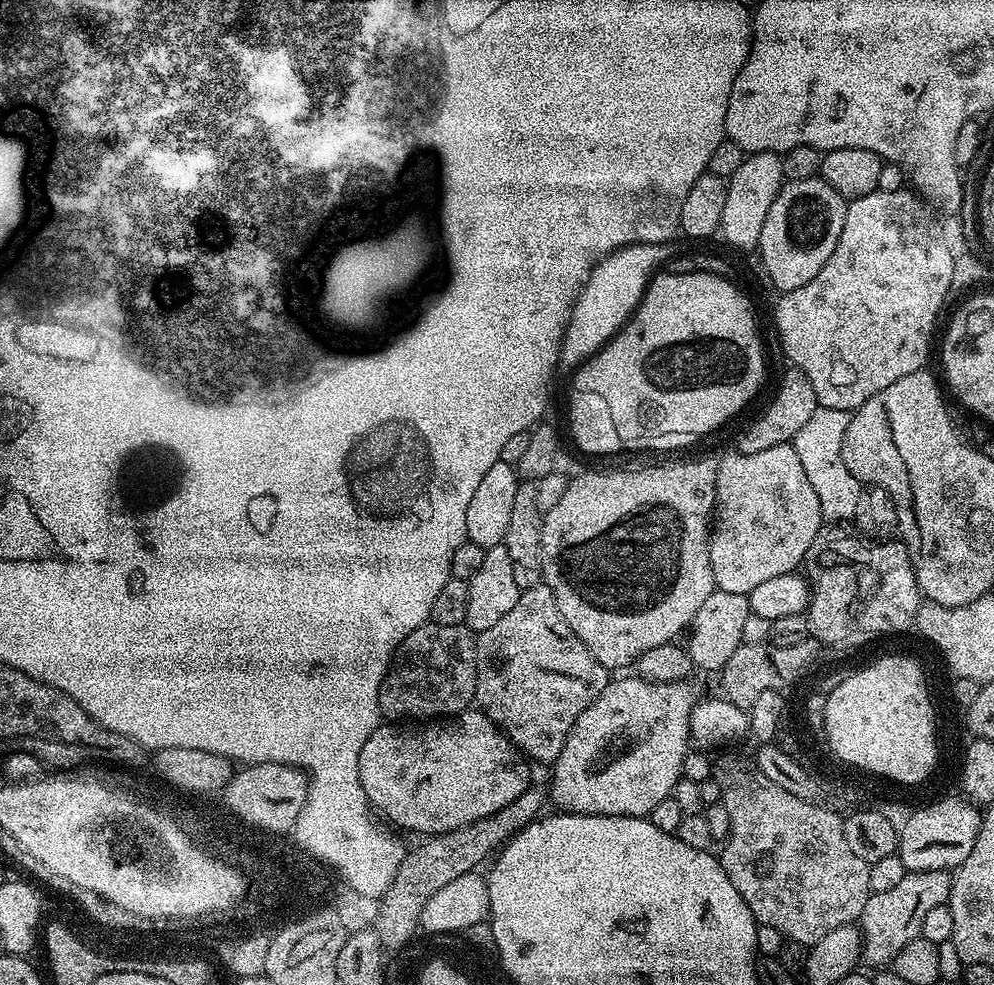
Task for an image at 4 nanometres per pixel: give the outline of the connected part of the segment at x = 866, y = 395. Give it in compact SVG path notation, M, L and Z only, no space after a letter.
M877 190L866 194L862 198L851 201L846 210L846 222L842 222L842 234L838 238L838 246L834 246L834 254L826 258L826 266L806 282L806 286L798 286L798 290L790 290L777 295L776 300L776 332L780 335L780 344L788 355L787 363L791 367L802 370L806 378L810 378L810 386L814 386L814 394L819 407L833 408L834 410L846 410L852 412L860 408L874 394L886 390L898 378L906 378L906 374L914 374L925 367L928 360L928 351L932 348L932 331L936 328L936 319L940 316L940 307L944 299L953 291L952 279L954 278L954 266L958 263L957 257L952 257L952 248L944 237L944 232L932 221L933 213L929 205L915 191L908 192L884 192Z

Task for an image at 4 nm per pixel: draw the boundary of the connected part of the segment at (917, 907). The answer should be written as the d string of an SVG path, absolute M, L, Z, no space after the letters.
M905 871L902 882L897 882L891 890L871 893L858 921L862 937L863 963L880 964L876 966L891 965L902 946L918 939L927 912L933 906L947 904L952 893L952 878L951 871Z

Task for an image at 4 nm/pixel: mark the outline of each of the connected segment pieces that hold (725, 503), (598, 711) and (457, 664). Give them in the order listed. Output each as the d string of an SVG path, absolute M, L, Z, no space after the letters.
M791 444L770 446L758 454L729 452L716 470L710 566L719 591L746 594L761 582L797 571L805 563L807 550L820 535L822 517L818 494L814 494Z
M633 674L606 685L596 701L582 710L562 746L562 754L551 765L551 803L556 803L560 812L575 812L577 816L647 818L682 779L682 762L690 750L691 712L698 701L698 694L689 684L683 680L656 683Z
M431 622L412 631L396 648L392 656L392 665L384 675L380 687L381 717L392 722L408 722L411 716L420 718L452 718L465 711L476 699L476 638L467 624L442 626Z

